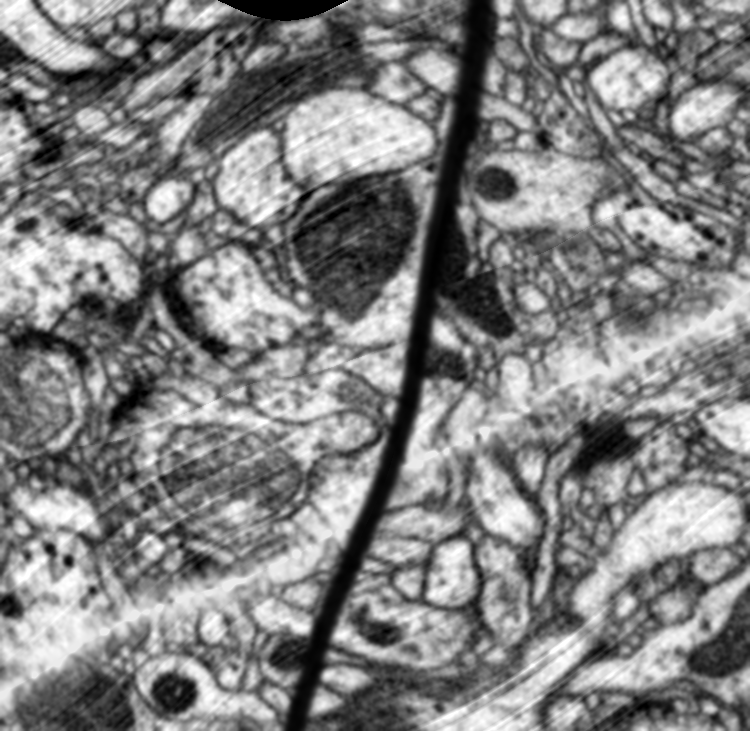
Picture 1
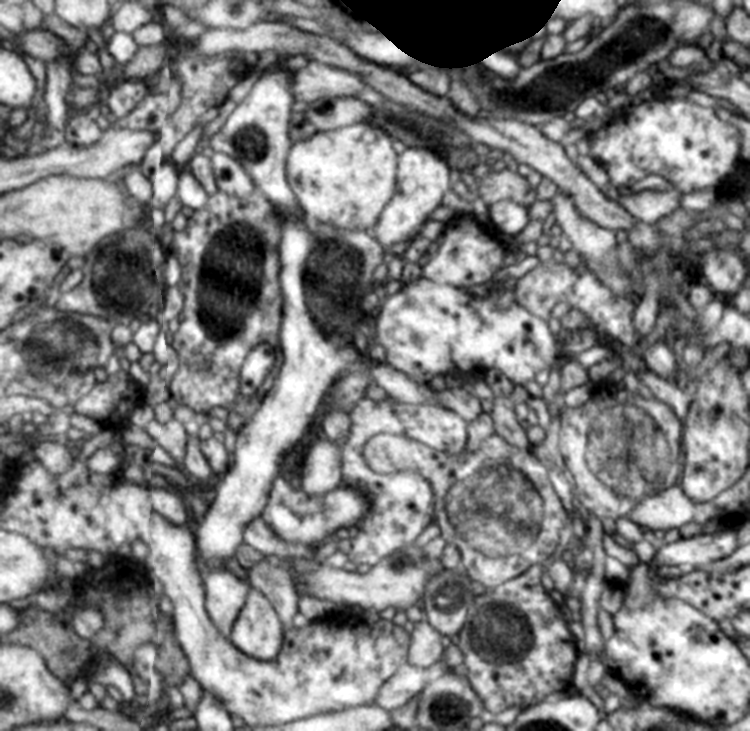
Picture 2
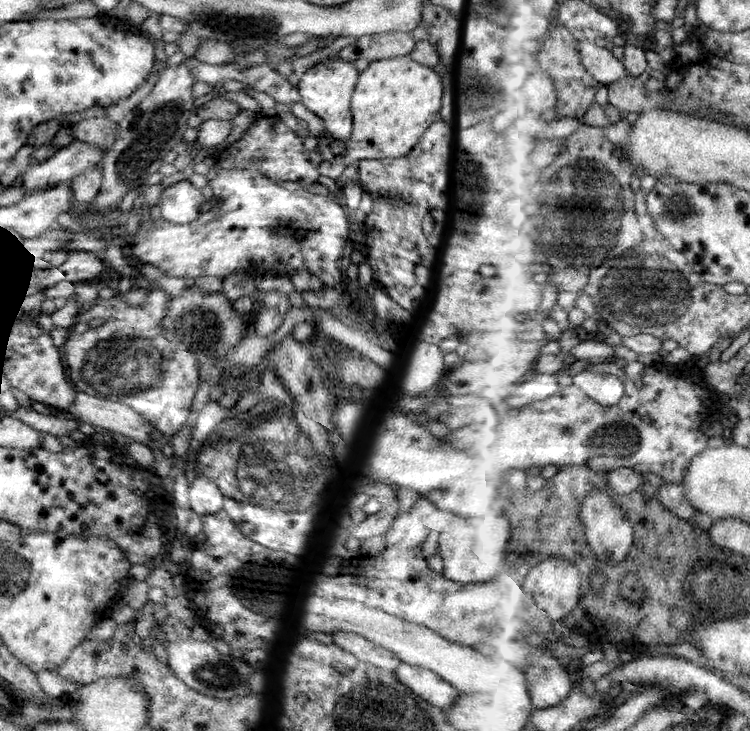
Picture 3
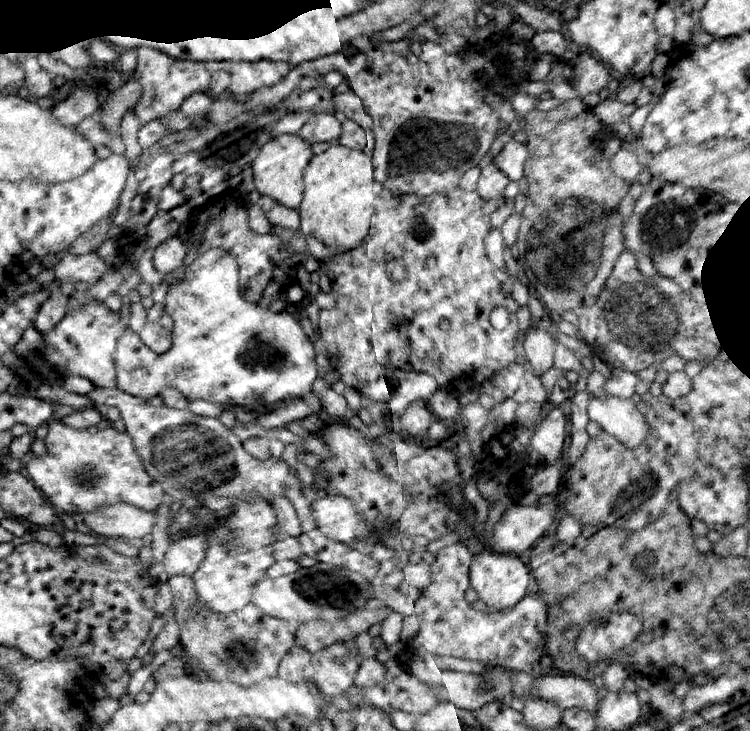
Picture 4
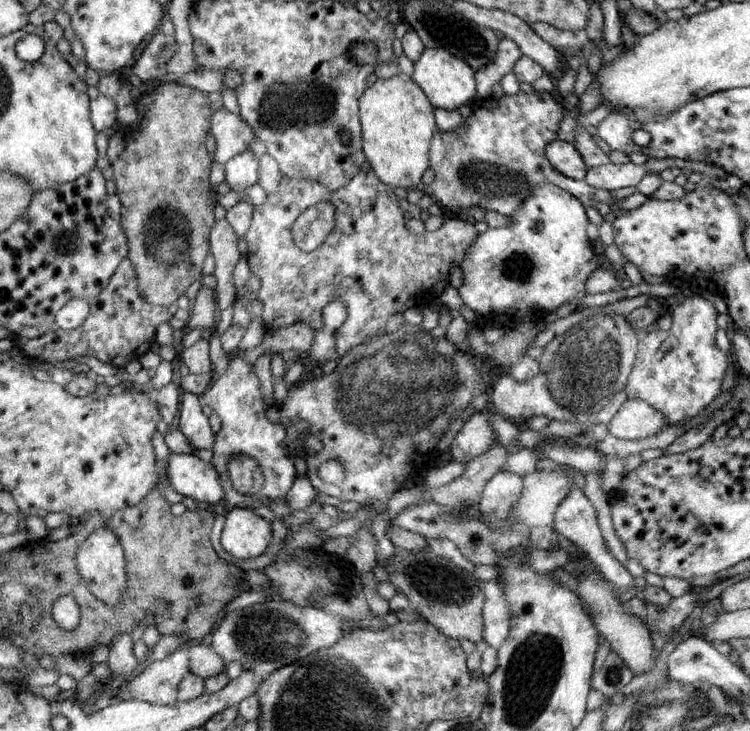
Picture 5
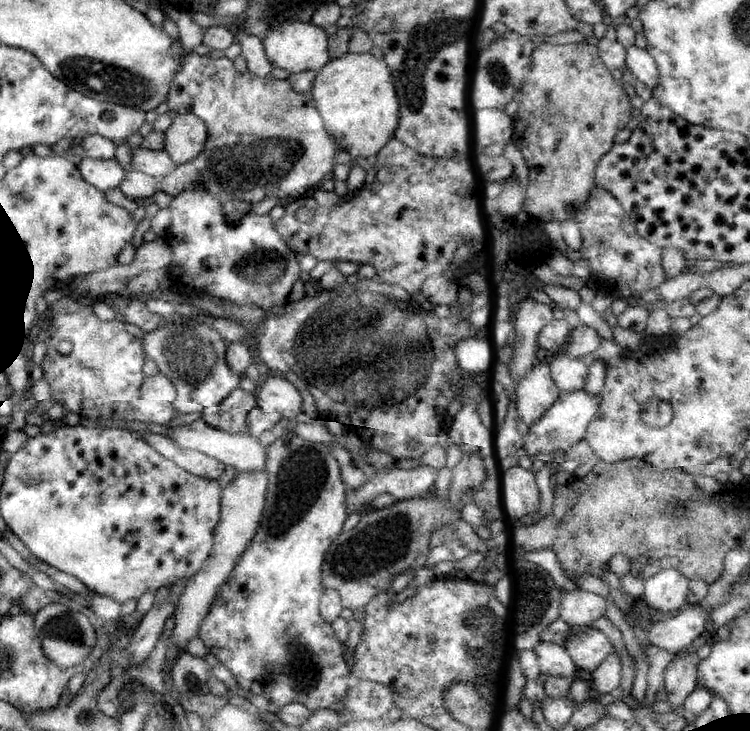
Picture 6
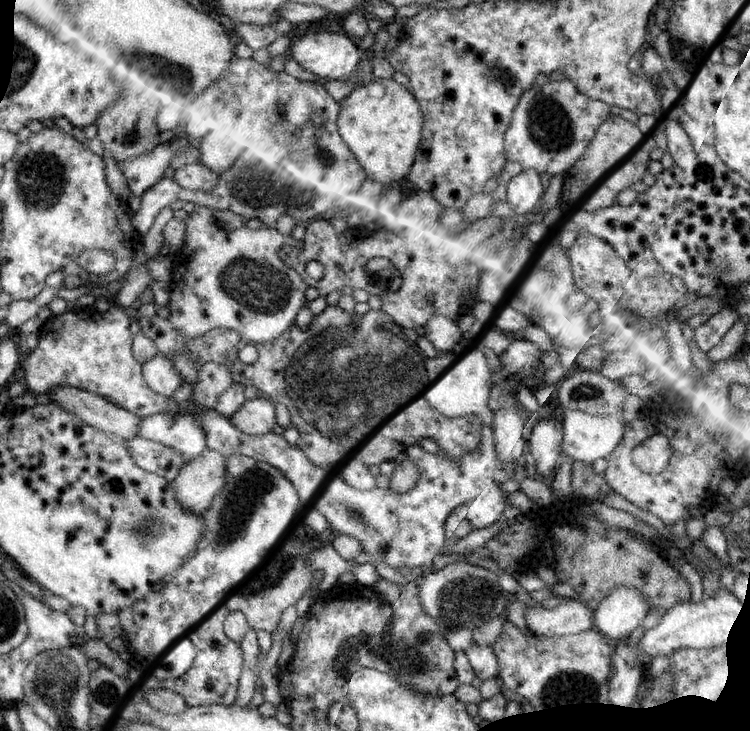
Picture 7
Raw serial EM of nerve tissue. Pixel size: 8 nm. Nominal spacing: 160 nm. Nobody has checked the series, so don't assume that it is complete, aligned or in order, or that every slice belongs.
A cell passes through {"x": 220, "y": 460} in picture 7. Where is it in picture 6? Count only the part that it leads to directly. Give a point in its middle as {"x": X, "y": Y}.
{"x": 245, "y": 498}

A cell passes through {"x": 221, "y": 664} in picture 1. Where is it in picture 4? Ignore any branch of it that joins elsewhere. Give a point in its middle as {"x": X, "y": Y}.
{"x": 240, "y": 648}

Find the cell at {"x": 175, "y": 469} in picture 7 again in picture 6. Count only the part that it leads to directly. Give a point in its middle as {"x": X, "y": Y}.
{"x": 195, "y": 462}

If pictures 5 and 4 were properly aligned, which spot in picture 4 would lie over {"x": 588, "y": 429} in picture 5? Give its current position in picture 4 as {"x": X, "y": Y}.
{"x": 189, "y": 519}

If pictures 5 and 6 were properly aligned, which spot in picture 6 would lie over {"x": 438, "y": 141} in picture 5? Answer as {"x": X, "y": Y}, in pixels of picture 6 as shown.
{"x": 308, "y": 116}

